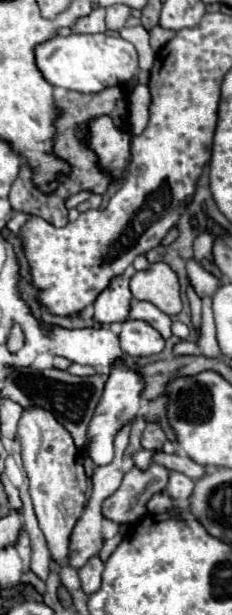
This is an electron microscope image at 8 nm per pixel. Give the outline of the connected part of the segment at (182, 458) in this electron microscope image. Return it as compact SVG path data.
M157 453L155 455L155 463L165 465L171 471L179 471L191 479L201 479L203 475L207 475L207 469L195 461L191 461L187 455L183 453L173 453L173 455L165 455L165 453Z

